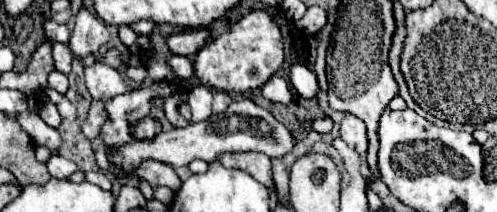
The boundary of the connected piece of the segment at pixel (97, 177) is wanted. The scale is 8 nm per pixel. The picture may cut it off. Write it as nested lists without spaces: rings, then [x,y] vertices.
[[[93,171],[93,173],[85,173],[85,179],[89,181],[89,183],[95,183],[95,185],[99,185],[101,189],[105,189],[105,191],[111,191],[111,181],[107,179],[107,175],[103,175],[101,171]]]

